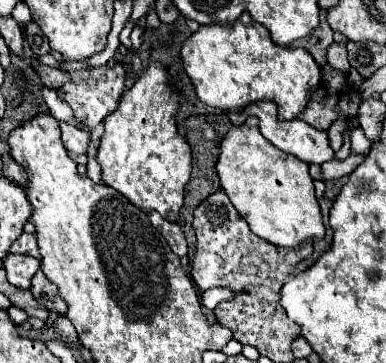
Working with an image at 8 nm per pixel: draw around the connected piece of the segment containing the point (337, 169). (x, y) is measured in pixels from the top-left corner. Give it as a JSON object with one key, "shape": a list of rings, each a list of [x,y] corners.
{"shape":[[[350,155],[348,159],[344,161],[338,161],[338,159],[332,159],[332,161],[326,161],[322,163],[322,181],[330,181],[330,179],[340,179],[344,175],[350,175],[367,155]]]}

